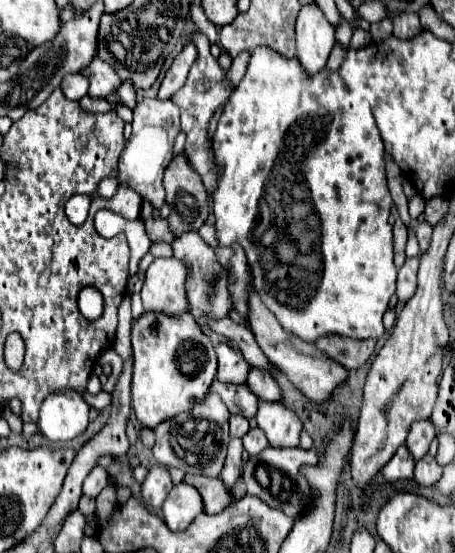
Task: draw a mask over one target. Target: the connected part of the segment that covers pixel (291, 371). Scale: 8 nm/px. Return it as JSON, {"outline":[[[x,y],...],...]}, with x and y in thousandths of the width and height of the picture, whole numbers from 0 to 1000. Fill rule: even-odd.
{"outline":[[[547,523],[547,584],[552,584],[552,599],[569,620],[569,627],[578,631],[578,638],[600,649],[600,656],[618,667],[622,678],[631,678],[631,685],[640,693],[648,693],[648,700],[657,700],[679,722],[710,729],[723,725],[736,711],[736,703],[745,696],[754,696],[754,689],[767,682],[767,671],[754,660],[741,660],[736,649],[723,649],[710,635],[697,631],[692,620],[666,620],[662,613],[618,599],[613,580],[600,573],[600,566],[591,566],[591,559],[574,548],[569,533],[560,530],[560,523]]]}

